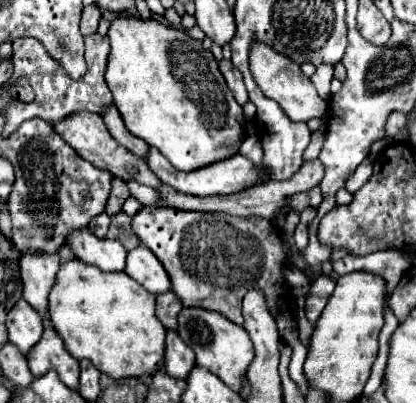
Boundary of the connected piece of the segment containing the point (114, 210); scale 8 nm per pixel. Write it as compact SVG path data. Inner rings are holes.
M114 178L112 182L112 192L110 192L110 198L108 198L108 204L106 204L106 214L108 216L116 216L120 210L122 210L122 204L124 200L128 198L128 188L126 188L126 182L120 180L120 178Z

